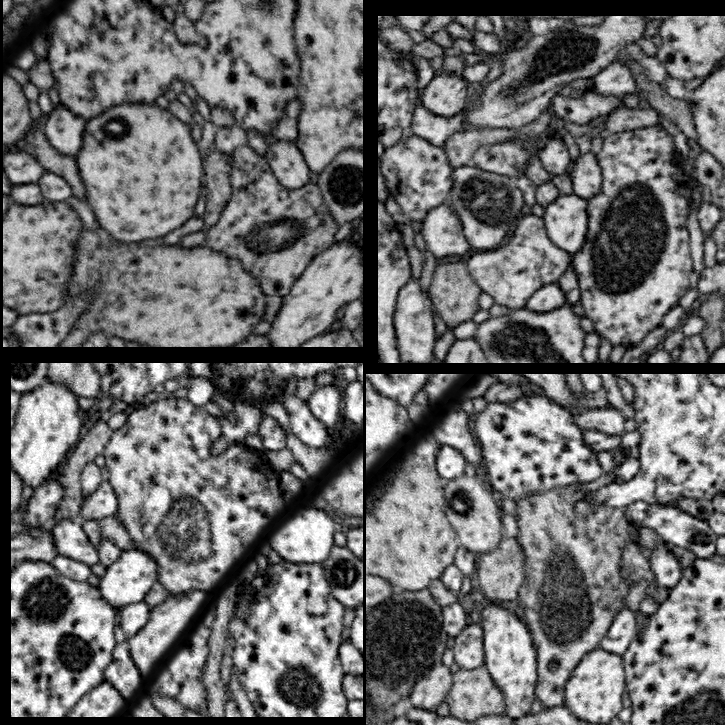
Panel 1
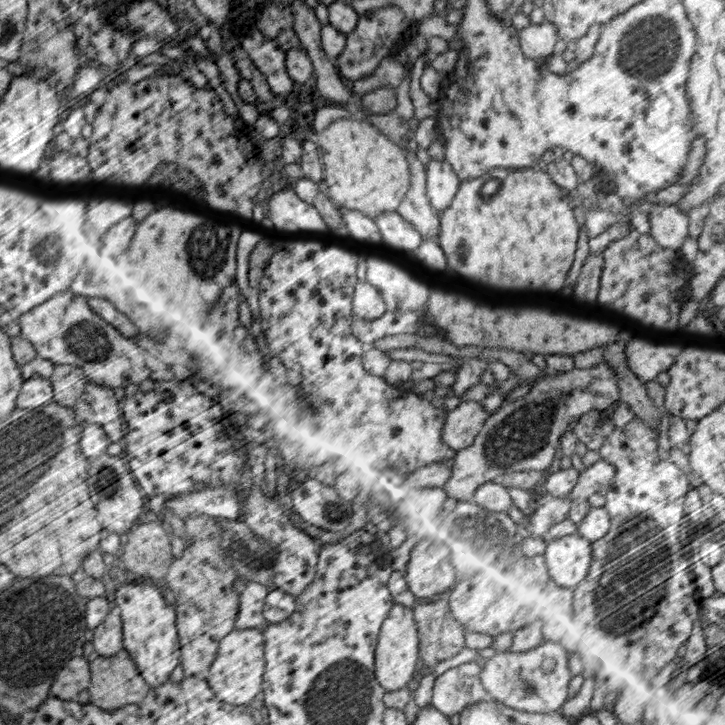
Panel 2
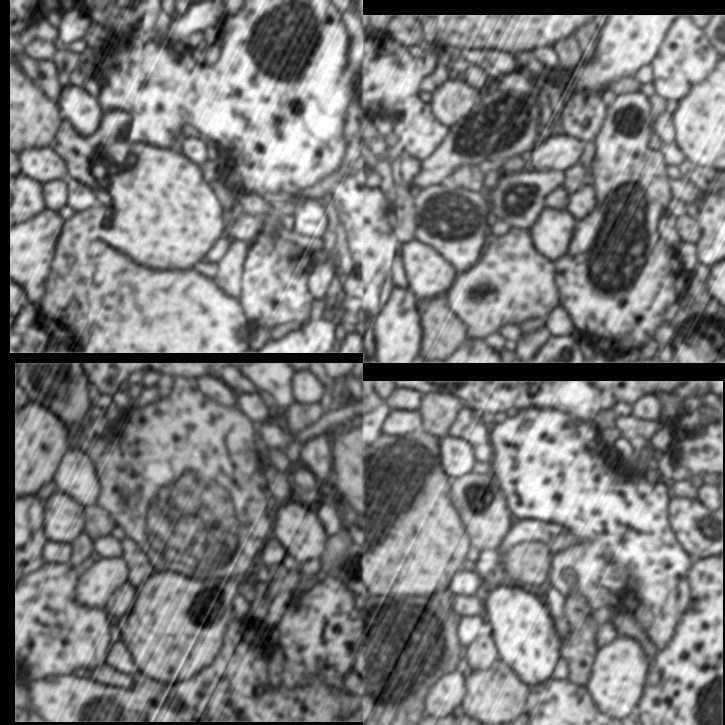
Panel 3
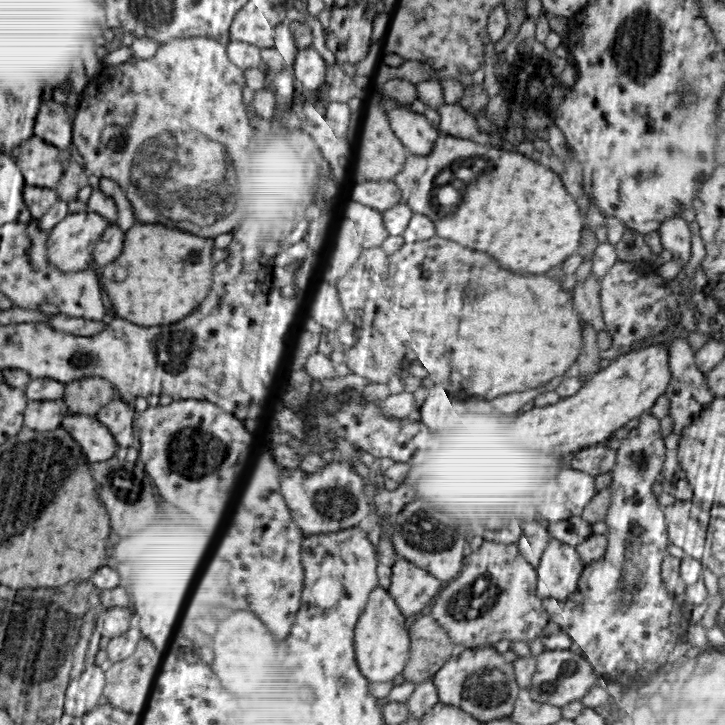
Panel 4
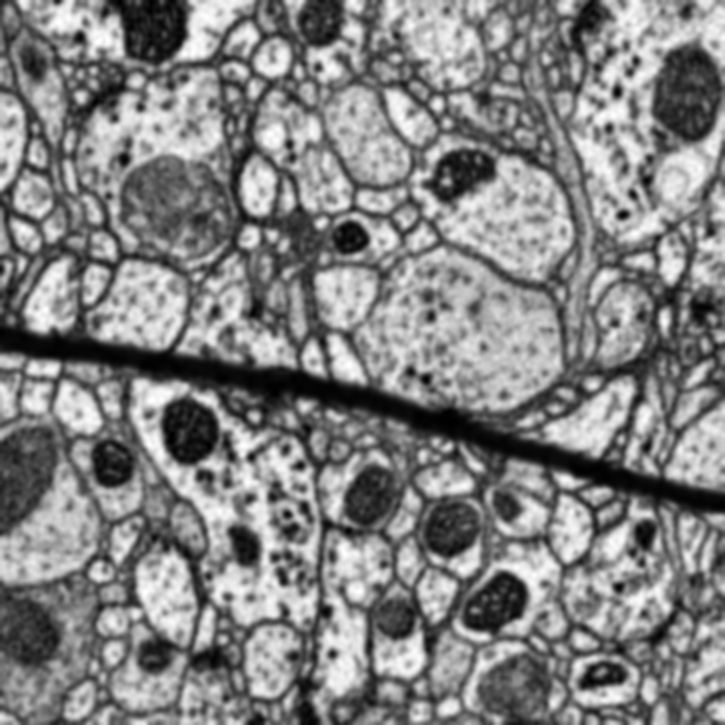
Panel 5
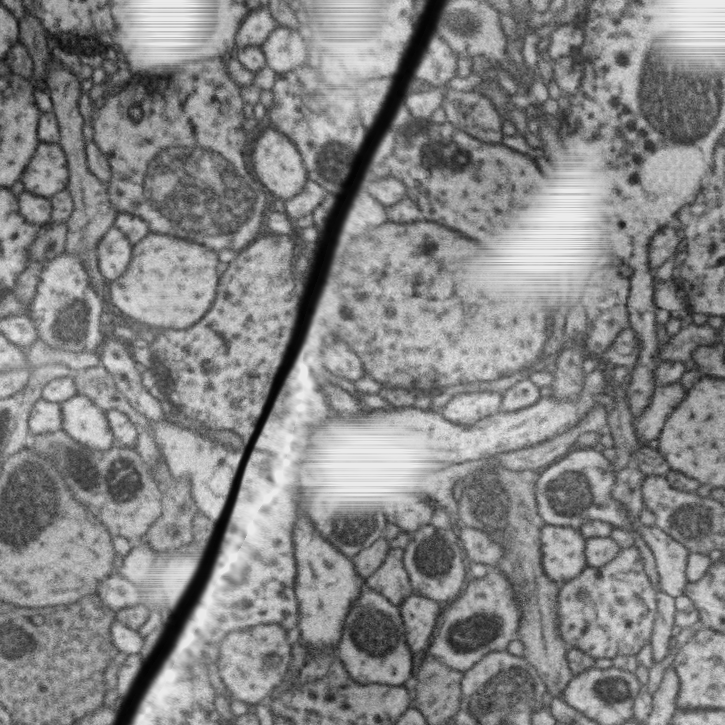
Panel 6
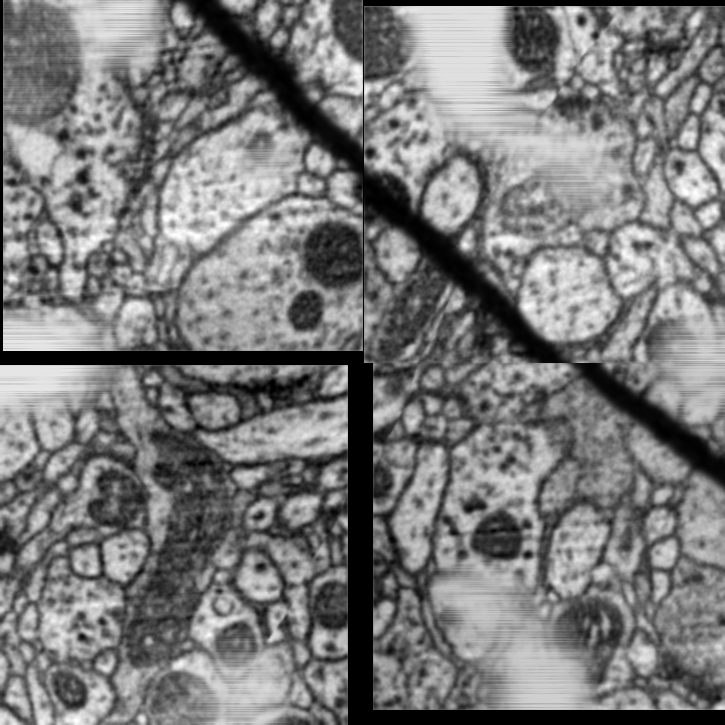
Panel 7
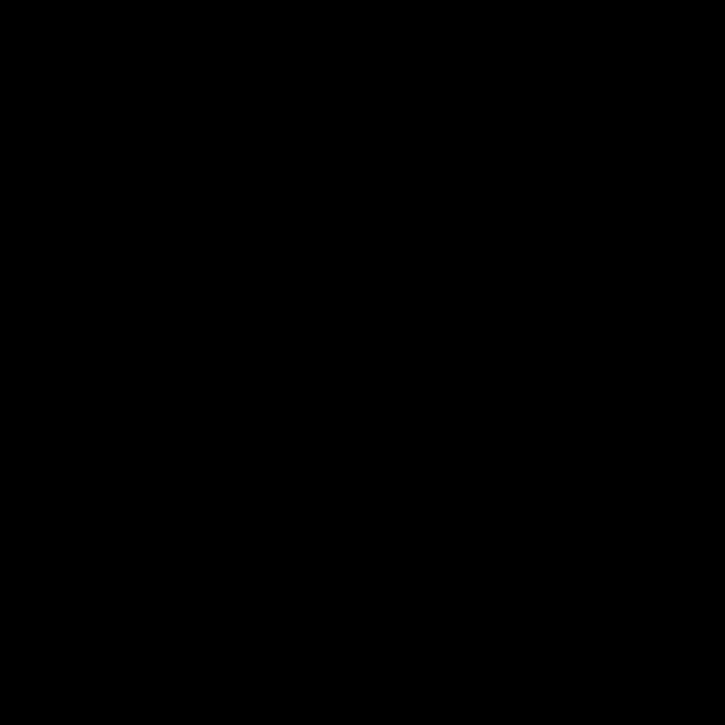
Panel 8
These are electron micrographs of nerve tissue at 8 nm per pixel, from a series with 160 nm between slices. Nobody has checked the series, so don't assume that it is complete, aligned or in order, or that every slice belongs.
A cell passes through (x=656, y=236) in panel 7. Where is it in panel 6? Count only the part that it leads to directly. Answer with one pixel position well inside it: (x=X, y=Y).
(x=115, y=250)

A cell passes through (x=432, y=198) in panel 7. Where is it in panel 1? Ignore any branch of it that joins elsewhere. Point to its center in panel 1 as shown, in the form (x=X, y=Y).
(x=294, y=534)

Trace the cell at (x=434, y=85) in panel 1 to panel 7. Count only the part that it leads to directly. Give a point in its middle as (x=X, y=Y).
(x=216, y=412)

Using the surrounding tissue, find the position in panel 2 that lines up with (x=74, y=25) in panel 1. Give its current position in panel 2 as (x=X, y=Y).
(x=460, y=85)

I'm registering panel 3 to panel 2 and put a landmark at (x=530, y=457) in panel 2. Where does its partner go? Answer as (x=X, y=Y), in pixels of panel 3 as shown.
(x=510, y=139)

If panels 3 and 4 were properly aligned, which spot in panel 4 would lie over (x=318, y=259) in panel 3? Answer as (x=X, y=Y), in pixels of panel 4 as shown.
(x=680, y=266)

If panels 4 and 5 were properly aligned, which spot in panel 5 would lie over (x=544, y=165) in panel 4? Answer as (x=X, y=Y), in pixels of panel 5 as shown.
(x=542, y=165)

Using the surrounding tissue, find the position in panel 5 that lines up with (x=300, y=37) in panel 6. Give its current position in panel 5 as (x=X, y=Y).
(x=281, y=47)

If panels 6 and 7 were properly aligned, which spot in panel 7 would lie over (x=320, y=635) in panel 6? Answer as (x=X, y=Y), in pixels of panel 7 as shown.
(x=411, y=596)

